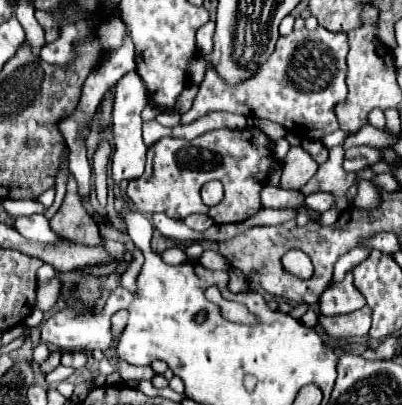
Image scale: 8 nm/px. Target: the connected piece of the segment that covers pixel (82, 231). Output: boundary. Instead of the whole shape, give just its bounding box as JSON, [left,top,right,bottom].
[50,175,99,245]

